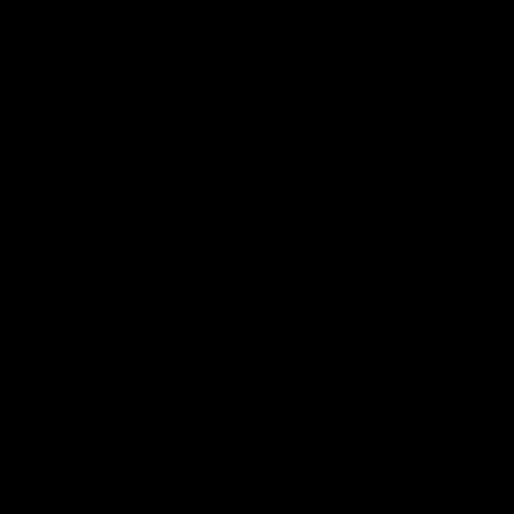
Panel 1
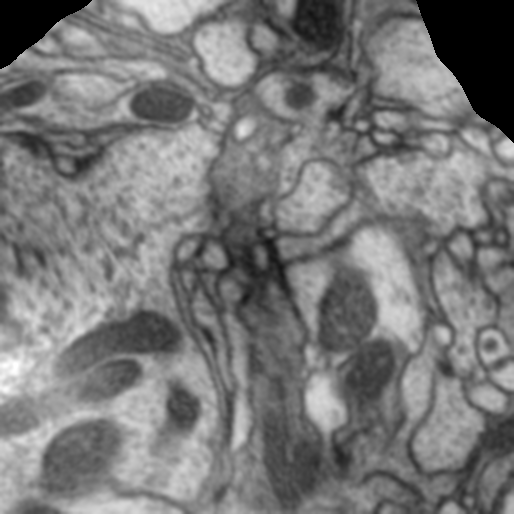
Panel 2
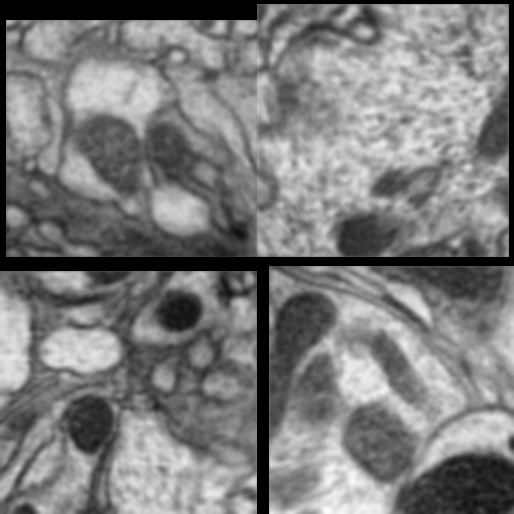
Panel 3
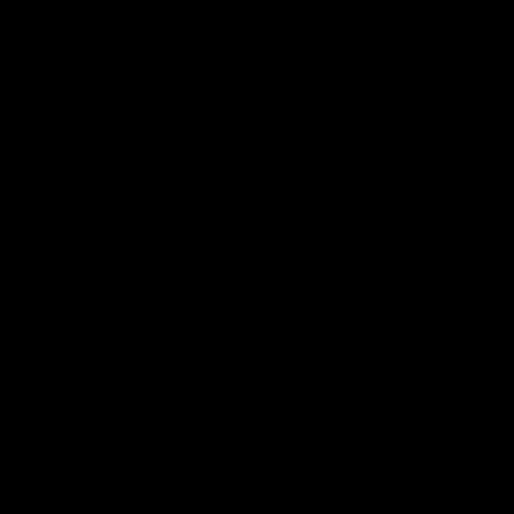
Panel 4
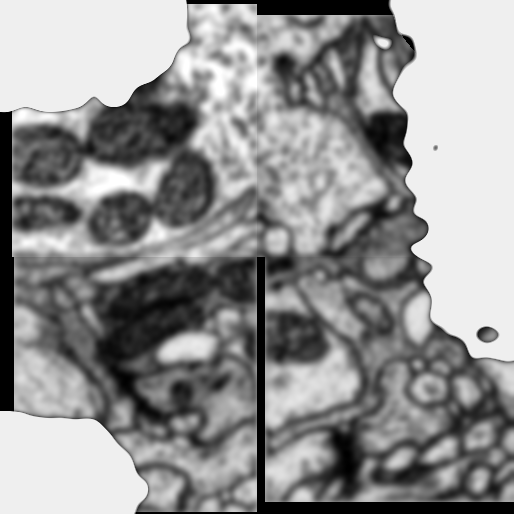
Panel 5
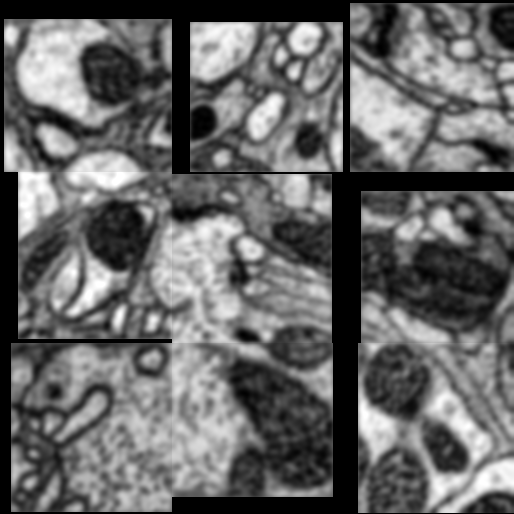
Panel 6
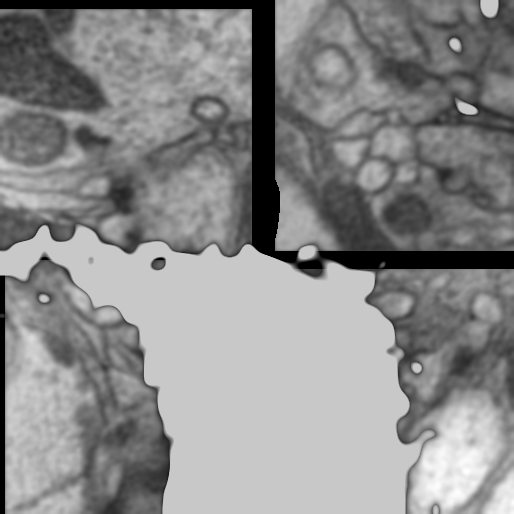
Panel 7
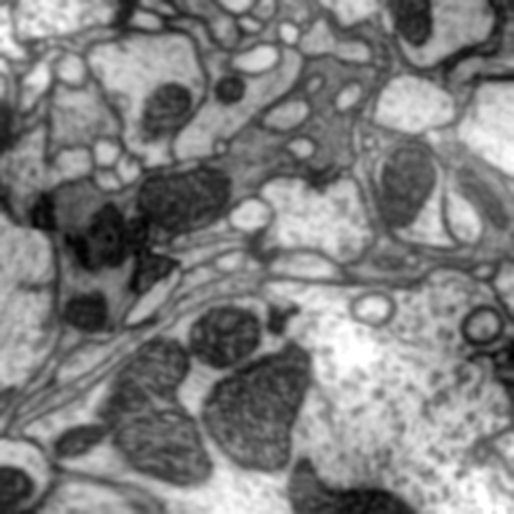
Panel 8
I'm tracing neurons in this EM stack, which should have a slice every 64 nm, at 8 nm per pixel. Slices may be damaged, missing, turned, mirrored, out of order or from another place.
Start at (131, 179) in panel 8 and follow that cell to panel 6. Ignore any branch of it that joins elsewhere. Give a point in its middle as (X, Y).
(405, 233)

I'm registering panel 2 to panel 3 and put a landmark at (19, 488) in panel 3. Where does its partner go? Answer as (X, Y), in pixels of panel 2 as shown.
(56, 75)

